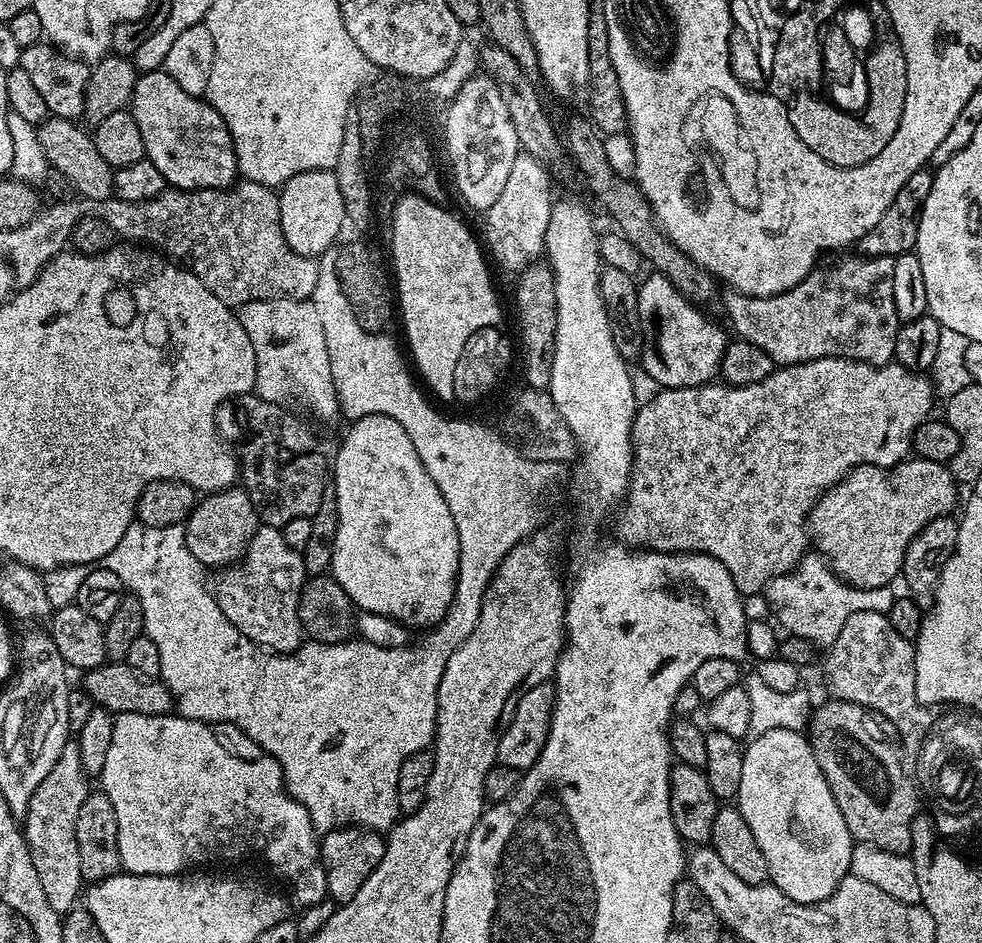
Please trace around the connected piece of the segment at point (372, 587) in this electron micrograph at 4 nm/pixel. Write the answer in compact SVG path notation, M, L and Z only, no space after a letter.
M364 416L361 420L351 425L352 429L344 436L340 449L336 452L336 501L338 502L338 534L334 538L334 554L332 555L332 567L330 575L337 580L346 590L346 594L352 600L357 609L382 614L392 620L399 620L401 624L409 629L424 628L431 629L443 620L448 609L452 607L452 593L456 587L456 575L458 574L458 562L460 561L460 543L454 526L454 518L450 514L450 506L440 497L438 486L434 478L422 464L422 458L414 448L414 442L406 434L406 430L394 418L389 416Z

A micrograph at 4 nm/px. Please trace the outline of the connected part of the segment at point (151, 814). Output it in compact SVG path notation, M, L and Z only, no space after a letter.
M121 712L113 719L113 737L106 753L106 762L98 775L99 787L110 798L114 806L114 814L118 818L118 850L120 851L120 867L125 873L134 876L173 876L191 869L193 866L204 866L207 860L236 860L247 852L261 856L272 868L281 868L288 884L292 887L292 896L300 906L320 906L328 896L328 883L323 864L319 863L320 845L318 833L312 826L308 811L297 800L293 800L284 786L284 775L278 762L267 754L257 755L257 760L239 760L224 749L224 744L215 736L213 729L203 720L188 720L179 714L151 716L137 712Z

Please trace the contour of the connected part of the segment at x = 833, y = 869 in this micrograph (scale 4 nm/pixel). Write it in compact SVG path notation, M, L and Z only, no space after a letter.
M826 778L748 780L748 788L739 788L736 807L753 831L758 850L766 854L768 880L786 898L817 904L830 898L849 875L854 841Z

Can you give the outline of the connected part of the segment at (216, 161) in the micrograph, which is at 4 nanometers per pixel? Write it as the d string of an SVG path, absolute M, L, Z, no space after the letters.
M167 72L137 75L130 111L142 130L144 155L158 166L165 185L194 192L197 188L230 188L237 183L236 151L226 122L207 99L182 90Z

